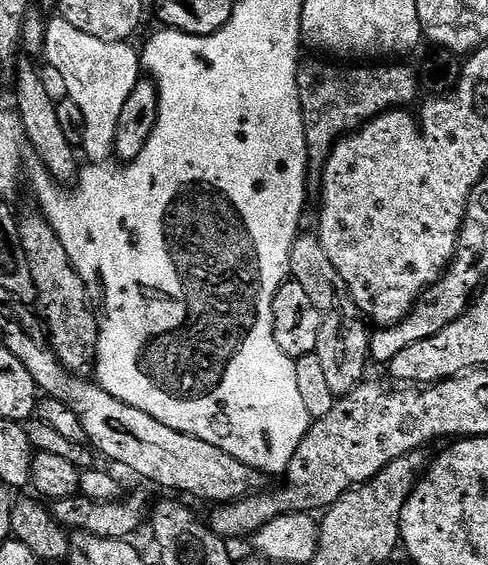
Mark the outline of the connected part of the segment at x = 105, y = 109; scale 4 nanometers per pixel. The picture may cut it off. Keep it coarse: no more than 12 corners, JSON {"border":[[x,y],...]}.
{"border":[[60,18],[43,56],[86,128],[86,161],[113,156],[115,126],[143,76],[138,49]]}

